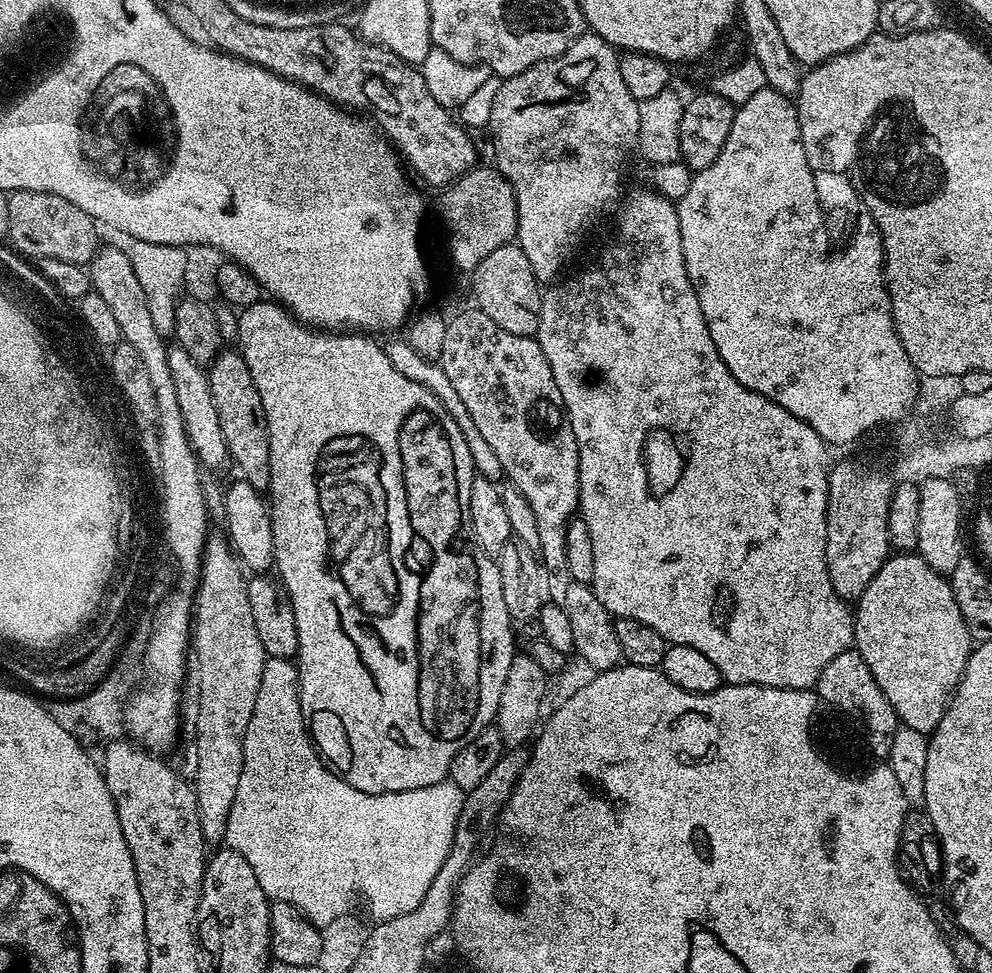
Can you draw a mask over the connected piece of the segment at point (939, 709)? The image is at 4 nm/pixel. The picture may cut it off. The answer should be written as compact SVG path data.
M919 554L889 555L884 565L878 570L878 574L874 574L870 586L866 586L866 590L861 594L860 599L855 601L852 639L854 641L855 652L860 655L862 662L866 662L866 666L870 666L870 674L874 674L874 682L878 682L882 694L886 694L886 702L890 702L890 706L894 706L894 714L896 715L897 721L903 727L909 728L910 730L918 730L925 734L933 732L938 726L938 722L942 720L942 714L948 708L948 701L951 700L953 692L960 685L962 674L966 670L966 662L970 658L974 647L970 630L962 618L962 610L958 610L958 602L954 598L954 590L952 589L949 577L935 572Z

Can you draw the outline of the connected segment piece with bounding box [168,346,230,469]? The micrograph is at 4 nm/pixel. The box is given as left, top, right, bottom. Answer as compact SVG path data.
M179 346L169 347L168 365L170 366L170 379L173 382L175 395L178 397L178 410L182 414L184 429L188 435L190 446L196 451L197 460L205 469L220 468L224 463L227 465L230 457L226 446L226 438L223 436L222 426L218 422L218 409L214 407L214 394L210 394L210 382L205 367L194 362L194 358L190 358L190 354L186 354L186 350Z

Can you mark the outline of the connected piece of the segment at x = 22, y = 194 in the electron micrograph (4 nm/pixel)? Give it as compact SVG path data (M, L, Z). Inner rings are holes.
M16 191L9 193L7 209L10 223L7 235L9 243L29 259L52 257L61 259L62 262L86 266L99 252L97 221L72 202L66 201L66 198L42 191Z

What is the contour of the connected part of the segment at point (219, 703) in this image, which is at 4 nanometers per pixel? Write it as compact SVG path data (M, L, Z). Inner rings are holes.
M209 531L194 589L194 660L196 656L196 672L200 675L200 705L196 708L194 741L198 766L194 787L198 818L209 845L219 845L226 834L230 806L234 794L238 794L238 778L242 778L246 726L250 726L250 714L254 714L258 682L262 682L262 666L266 659L250 610L248 582L246 569L232 551L227 535L223 531Z

